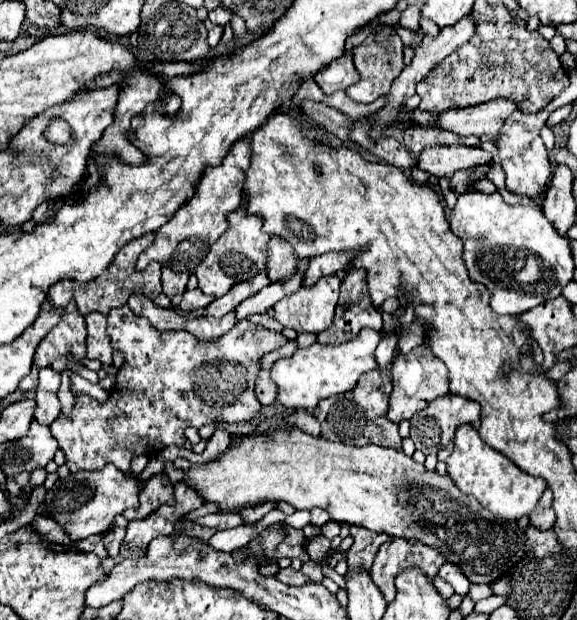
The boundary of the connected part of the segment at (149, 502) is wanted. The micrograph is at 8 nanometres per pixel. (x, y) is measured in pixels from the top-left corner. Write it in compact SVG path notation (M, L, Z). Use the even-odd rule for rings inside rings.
M155 474L143 482L143 488L139 492L139 508L125 510L123 516L127 520L143 520L153 510L157 510L161 504L175 504L173 484L171 484L171 480L167 480L167 476Z

